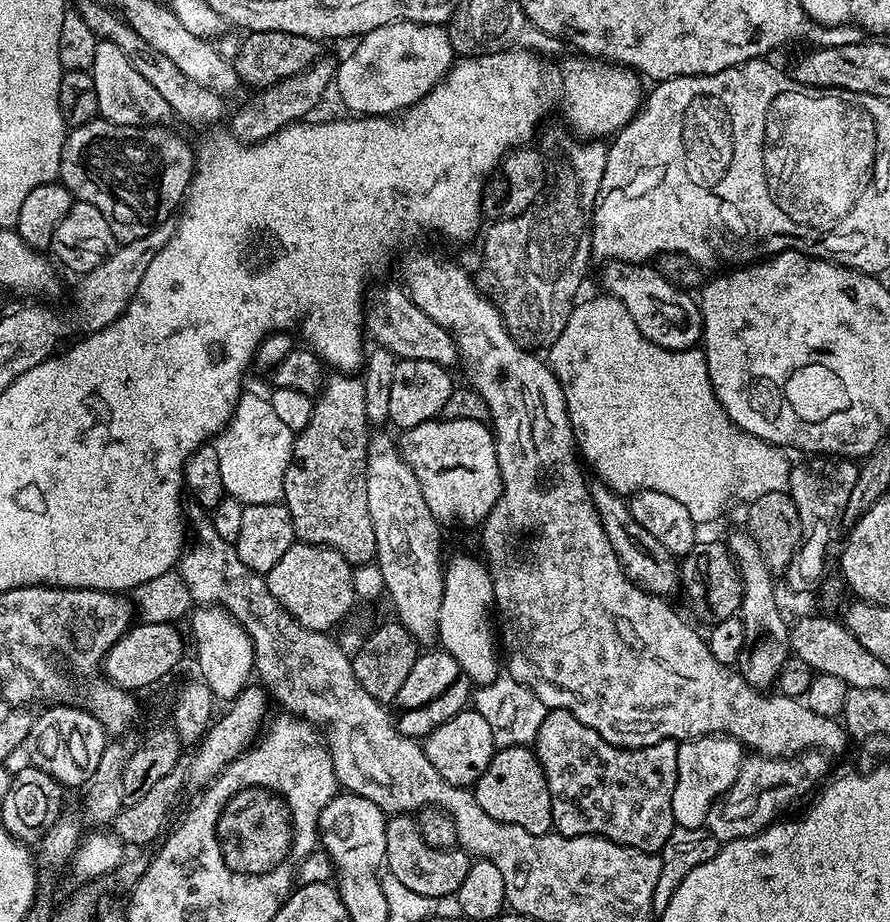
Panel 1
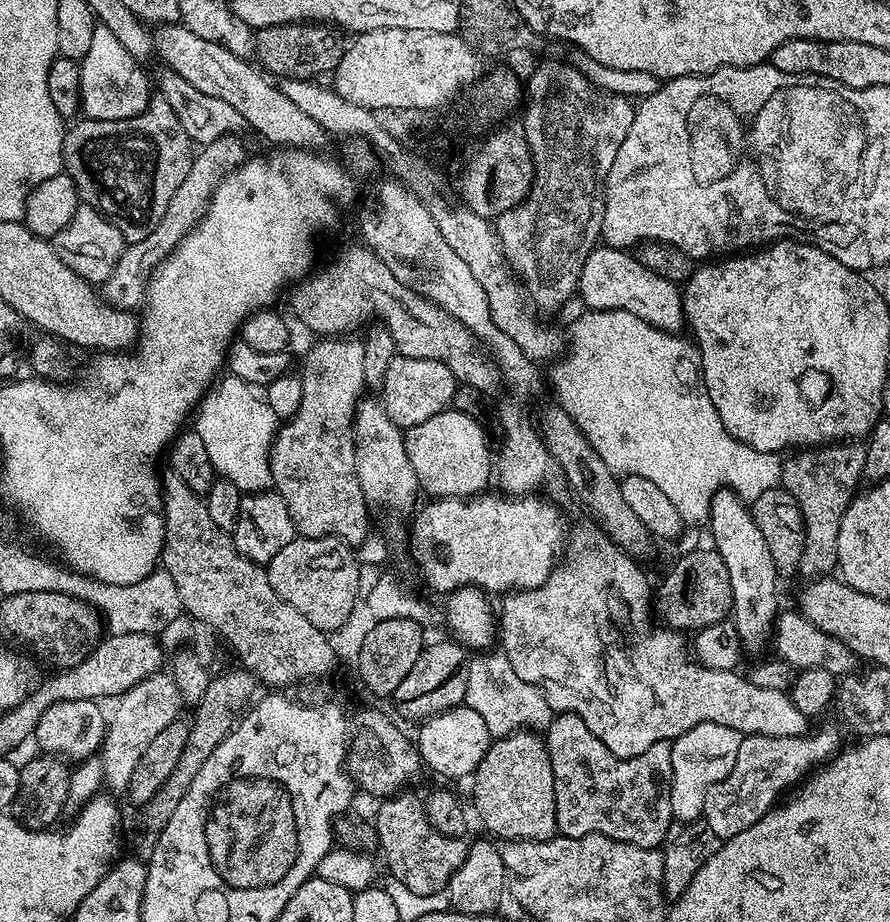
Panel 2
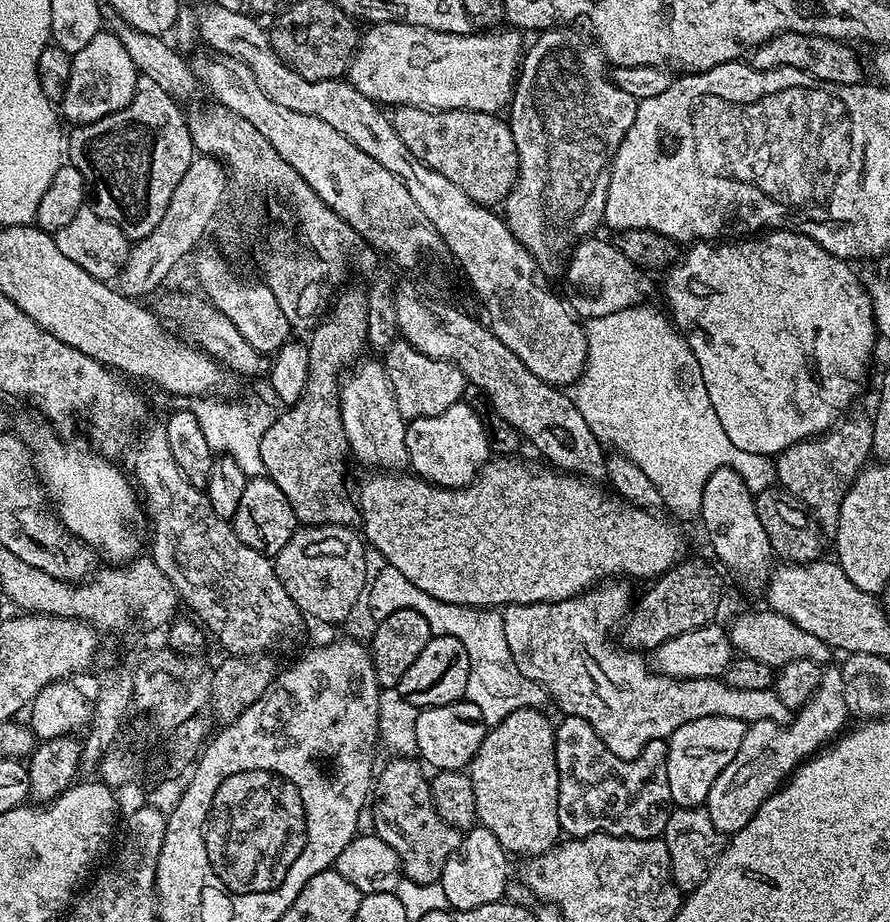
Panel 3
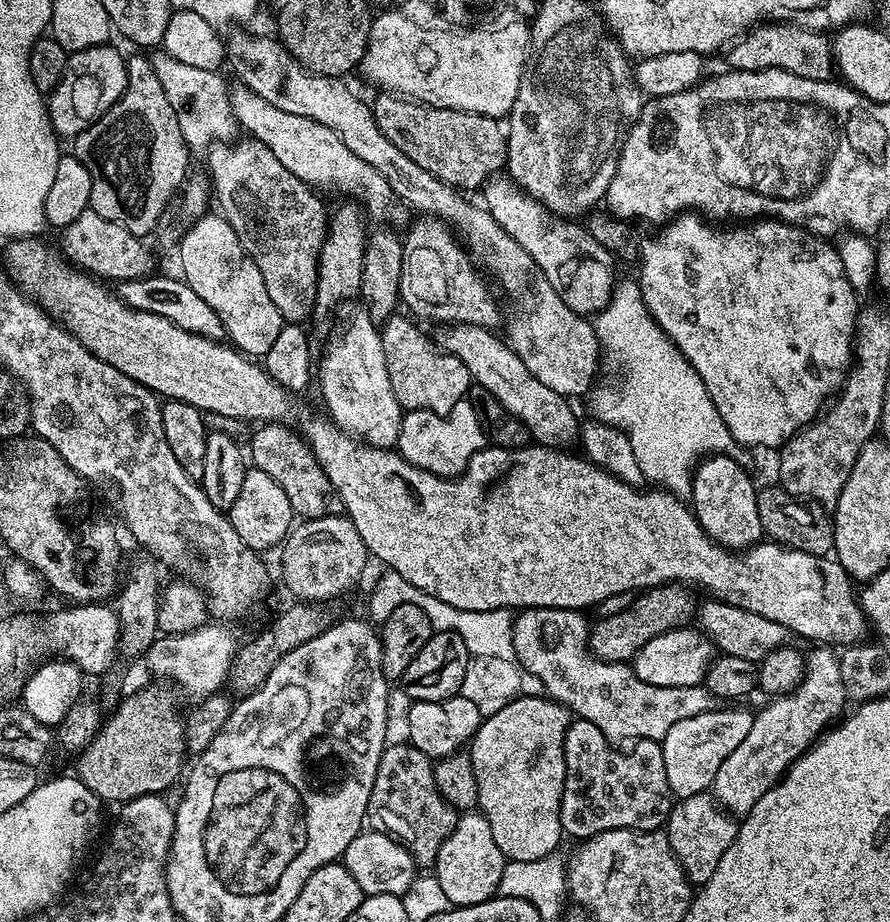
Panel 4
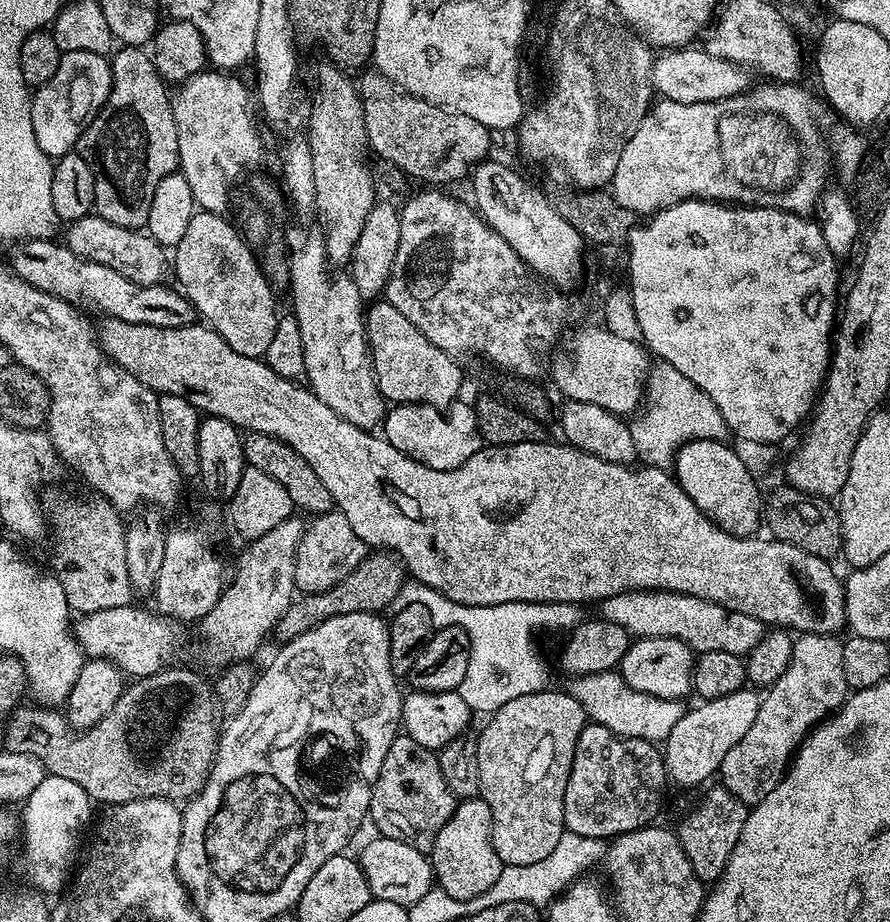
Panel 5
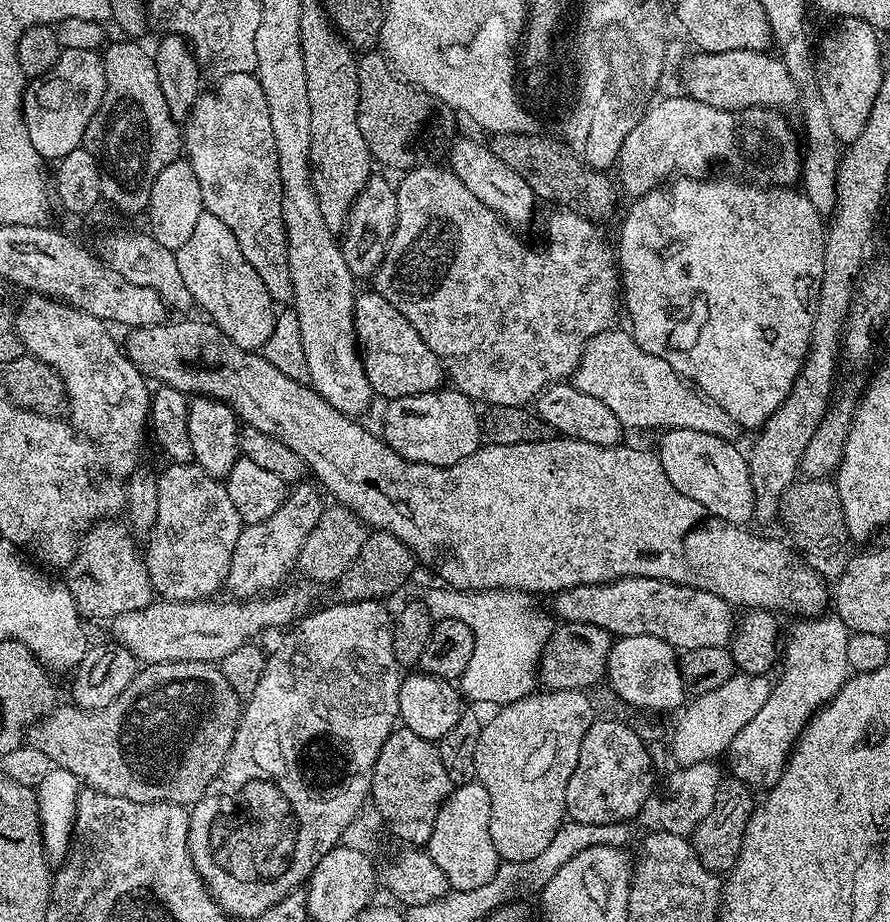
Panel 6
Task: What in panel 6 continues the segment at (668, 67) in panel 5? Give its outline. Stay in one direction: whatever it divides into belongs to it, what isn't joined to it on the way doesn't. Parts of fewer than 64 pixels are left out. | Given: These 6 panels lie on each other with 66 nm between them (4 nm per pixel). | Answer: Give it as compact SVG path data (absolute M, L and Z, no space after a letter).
M722 51L695 53L688 62L688 91L687 95L696 101L705 102L715 109L726 109L728 111L740 111L748 108L771 108L773 110L784 110L786 106L794 106L797 103L798 92L788 70L779 57L770 56L768 52L758 51Z

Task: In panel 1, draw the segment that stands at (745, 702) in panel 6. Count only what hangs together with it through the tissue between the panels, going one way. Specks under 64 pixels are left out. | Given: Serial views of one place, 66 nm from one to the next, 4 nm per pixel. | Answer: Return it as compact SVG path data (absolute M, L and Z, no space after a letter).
M698 736L679 745L678 782L672 799L672 813L679 827L702 828L707 825L710 806L734 786L745 755L744 745L731 736Z

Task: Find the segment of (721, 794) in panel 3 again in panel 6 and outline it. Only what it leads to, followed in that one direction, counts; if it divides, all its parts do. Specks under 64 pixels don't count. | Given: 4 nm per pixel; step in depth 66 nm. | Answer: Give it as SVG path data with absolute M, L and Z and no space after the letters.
M825 614L822 616L813 616L811 618L800 618L795 621L792 633L787 633L787 644L783 649L782 668L784 664L784 673L780 676L780 681L772 684L770 694L766 698L762 710L738 730L738 738L728 747L726 761L728 768L735 779L741 780L749 790L764 788L770 790L782 778L784 767L792 755L792 749L796 747L796 741L804 733L808 723L813 716L820 711L824 705L829 704L838 694L838 690L850 678L850 669L848 659L846 658L846 646L850 635L849 628L843 624L836 614Z

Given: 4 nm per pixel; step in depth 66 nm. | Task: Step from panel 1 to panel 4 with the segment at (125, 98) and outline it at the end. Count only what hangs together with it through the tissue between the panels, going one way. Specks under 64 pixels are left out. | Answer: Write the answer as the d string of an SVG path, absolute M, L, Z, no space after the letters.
M111 46L73 52L58 86L47 97L48 121L57 137L75 138L85 132L103 112L108 112L126 90L126 60Z

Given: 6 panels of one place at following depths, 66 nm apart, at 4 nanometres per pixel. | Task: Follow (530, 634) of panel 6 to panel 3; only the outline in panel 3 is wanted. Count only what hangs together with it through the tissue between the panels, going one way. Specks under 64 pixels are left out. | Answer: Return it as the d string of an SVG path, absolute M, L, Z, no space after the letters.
M387 566L381 567L381 572L371 577L370 583L366 588L366 604L368 608L376 615L377 621L385 620L394 610L418 610L426 622L430 622L430 630L433 636L453 636L466 646L466 654L470 654L470 678L466 682L464 695L467 700L478 710L482 710L482 718L485 725L501 724L514 710L523 708L543 709L544 703L549 703L548 692L538 682L526 678L518 666L514 666L514 658L510 654L510 646L506 646L506 634L504 633L504 617L496 610L481 610L478 608L467 608L465 604L447 604L414 586L410 578L405 578L399 570L394 570Z

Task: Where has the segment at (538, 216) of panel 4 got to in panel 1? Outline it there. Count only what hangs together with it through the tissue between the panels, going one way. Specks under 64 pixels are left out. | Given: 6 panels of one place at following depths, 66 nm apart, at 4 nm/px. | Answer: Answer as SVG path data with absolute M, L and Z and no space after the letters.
M613 260L603 265L604 273L600 280L604 283L603 291L620 300L626 310L630 310L630 318L634 318L634 326L642 330L642 334L654 346L662 346L666 350L681 352L687 348L695 348L701 343L704 320L700 317L700 305L692 300L687 291L676 288L662 274L658 274L651 263L624 264Z

